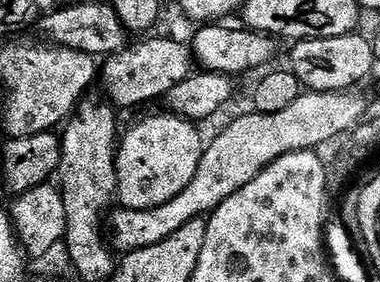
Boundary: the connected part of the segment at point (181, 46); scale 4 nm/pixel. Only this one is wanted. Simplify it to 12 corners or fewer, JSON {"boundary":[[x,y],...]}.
{"boundary":[[152,37],[103,59],[121,111],[167,99],[194,72],[187,41]]}

